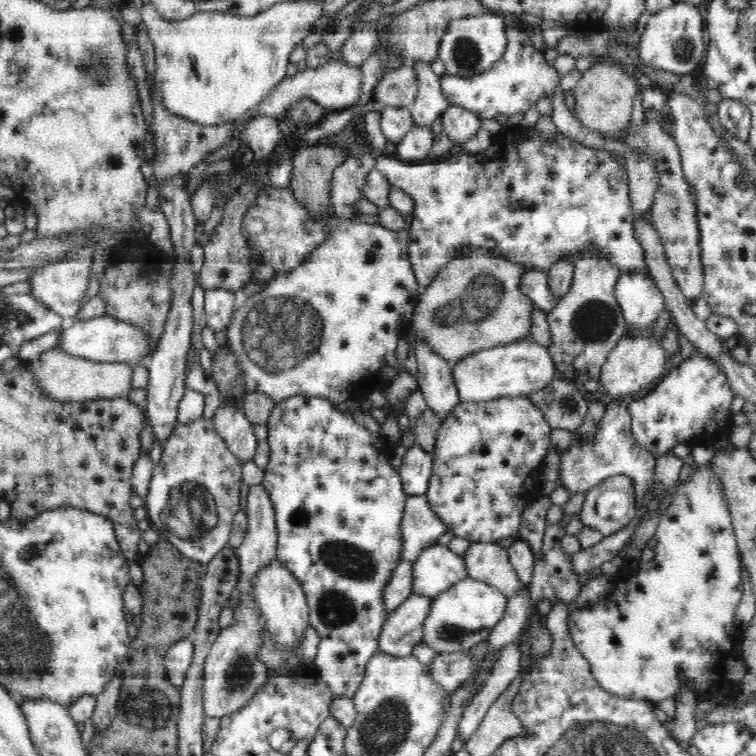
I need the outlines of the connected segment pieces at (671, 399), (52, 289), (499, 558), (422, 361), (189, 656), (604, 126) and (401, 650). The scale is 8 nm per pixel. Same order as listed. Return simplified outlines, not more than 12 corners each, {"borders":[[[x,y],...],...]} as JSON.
{"borders":[[[701,352],[629,400],[632,439],[656,457],[712,447],[734,397]],[[91,251],[42,265],[27,282],[68,323],[88,302]],[[472,543],[469,577],[513,597],[525,585],[506,549]],[[416,342],[416,386],[444,421],[461,401],[454,364]],[[190,637],[165,655],[165,677],[180,689],[194,657]],[[595,62],[574,88],[573,113],[618,138],[630,126],[637,79]],[[412,593],[388,614],[379,651],[408,657],[424,642],[432,598]]]}

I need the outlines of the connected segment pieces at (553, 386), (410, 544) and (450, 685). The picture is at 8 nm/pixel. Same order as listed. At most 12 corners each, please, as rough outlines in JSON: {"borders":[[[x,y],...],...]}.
{"borders":[[[554,378],[527,396],[551,429],[576,433],[588,403],[571,381]],[[425,494],[408,495],[402,561],[414,562],[447,532]],[[468,651],[438,653],[426,668],[448,693],[475,672]]]}

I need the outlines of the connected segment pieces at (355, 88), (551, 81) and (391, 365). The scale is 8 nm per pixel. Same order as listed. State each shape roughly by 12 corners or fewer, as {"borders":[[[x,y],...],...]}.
{"borders":[[[331,60],[284,76],[252,116],[278,120],[304,97],[336,111],[356,106],[360,66]],[[518,27],[488,70],[441,76],[451,105],[483,119],[551,100],[553,63]],[[335,216],[222,330],[246,390],[396,380],[408,232]]]}

